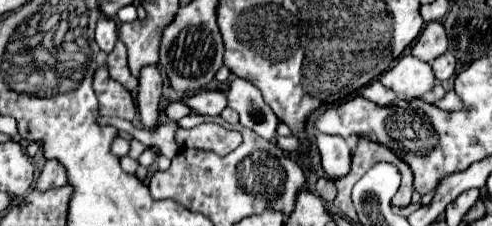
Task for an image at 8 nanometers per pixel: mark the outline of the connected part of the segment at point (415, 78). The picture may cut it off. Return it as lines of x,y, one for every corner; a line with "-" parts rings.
403,55
379,77
379,81
397,95
411,99
427,95
435,85
435,75
429,63
423,63
413,55

